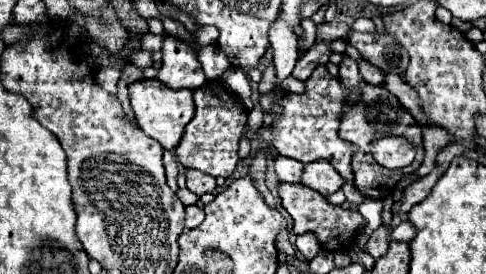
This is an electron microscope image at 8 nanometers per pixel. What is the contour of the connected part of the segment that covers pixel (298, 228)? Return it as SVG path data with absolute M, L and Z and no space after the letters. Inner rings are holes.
M279 184L279 196L281 196L283 208L293 218L295 234L313 232L317 240L321 240L323 250L327 252L349 252L359 230L365 226L365 218L359 212L333 206L319 192L313 192L311 188L305 188L303 184Z

